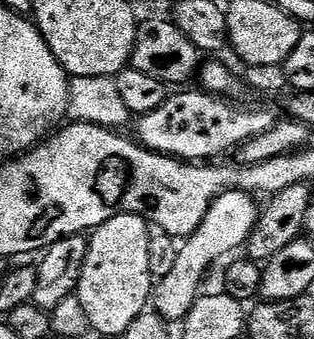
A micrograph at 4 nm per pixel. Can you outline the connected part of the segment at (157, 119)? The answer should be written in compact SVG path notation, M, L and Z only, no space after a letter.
M188 89L177 90L180 91L177 95L176 92L169 94L168 100L162 105L158 105L158 109L139 116L135 120L137 135L135 138L141 147L156 151L159 155L171 155L173 159L216 161L224 157L219 157L219 155L224 155L227 151L235 152L246 141L258 137L258 133L266 133L266 129L270 129L276 124L277 112L272 112L268 107L239 107L239 102L233 101L231 98L224 98L222 95L209 94L203 89L184 90Z

